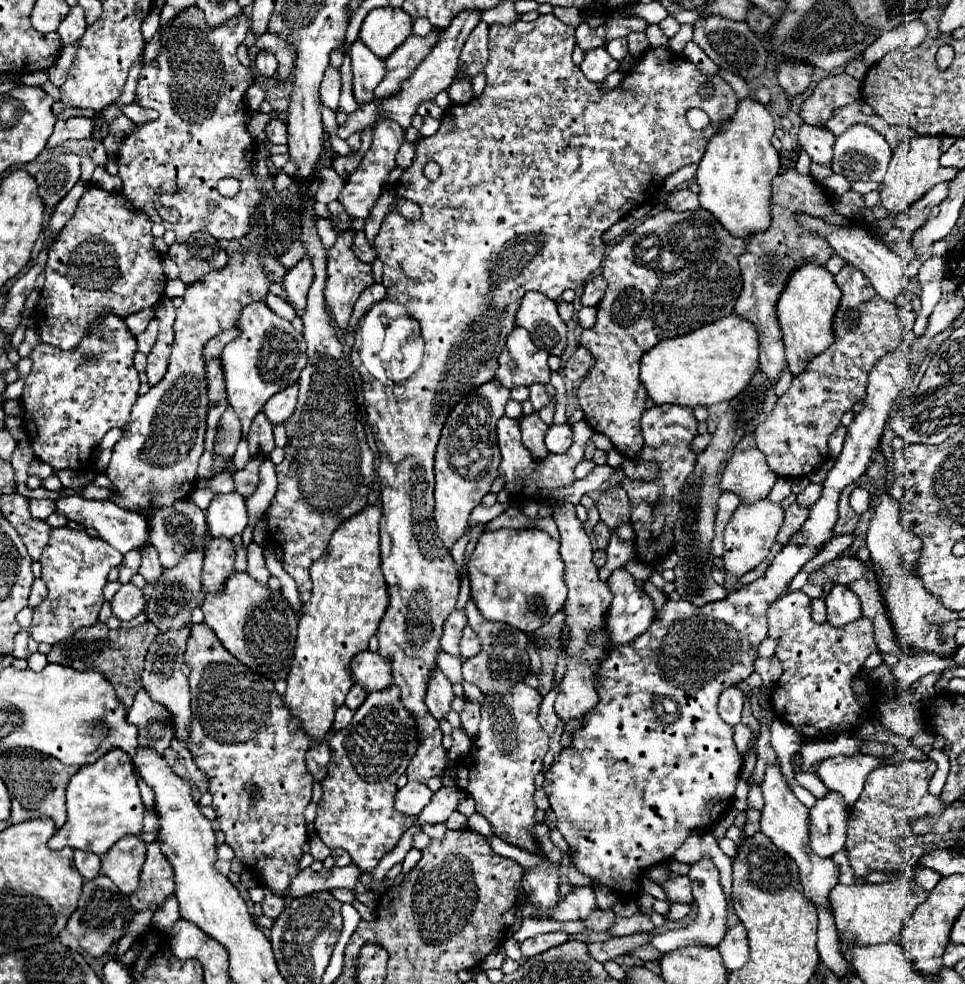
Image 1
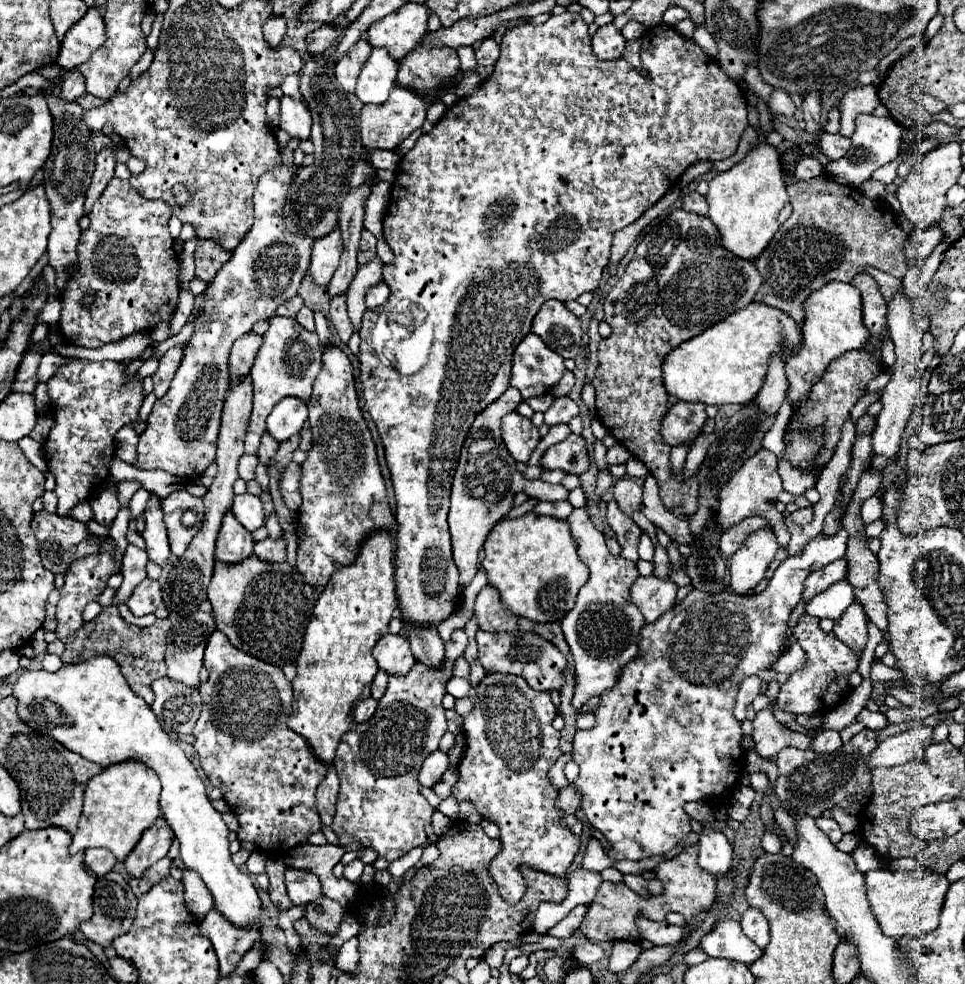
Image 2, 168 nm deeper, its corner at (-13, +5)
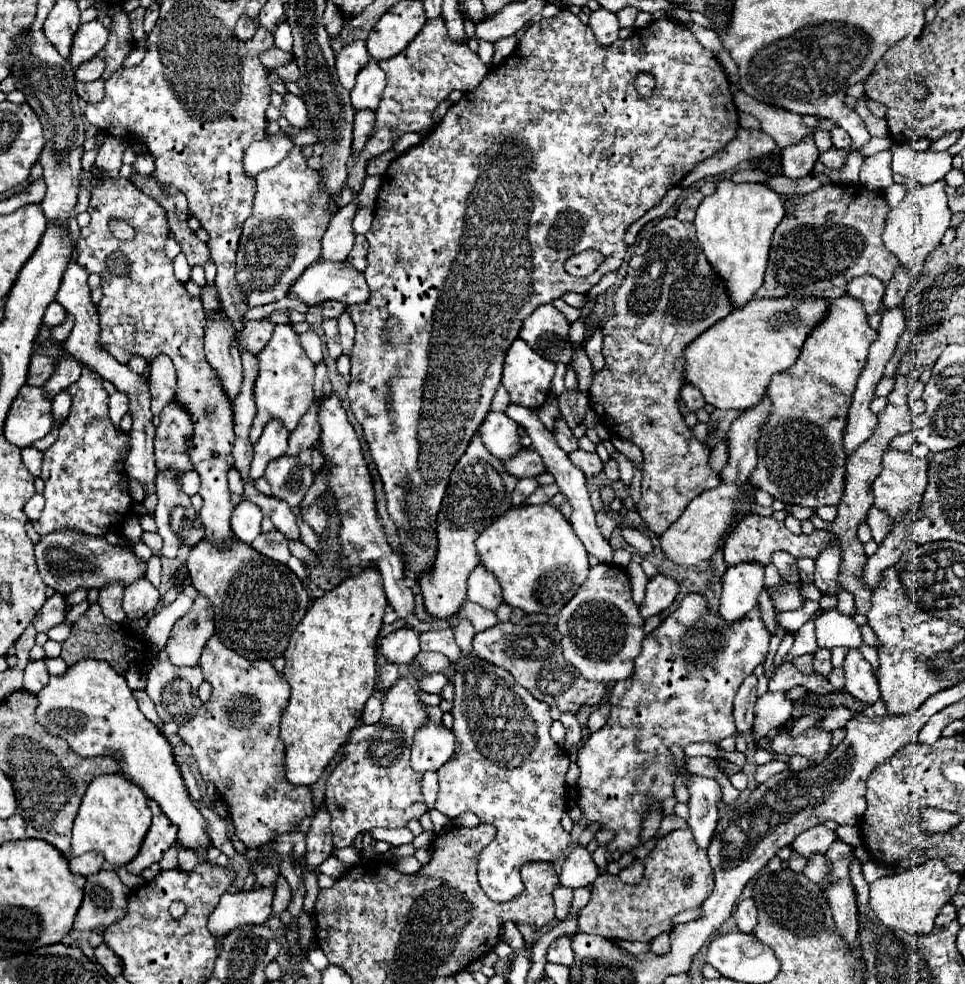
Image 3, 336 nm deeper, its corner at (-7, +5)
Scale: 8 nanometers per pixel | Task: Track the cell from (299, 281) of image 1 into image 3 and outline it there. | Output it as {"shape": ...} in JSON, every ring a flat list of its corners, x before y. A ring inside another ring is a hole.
{"shape":[[352,200,348,206,340,208,332,220,330,228,322,238,322,260,326,262,344,262,354,246,354,230,352,220,358,212,358,202]]}

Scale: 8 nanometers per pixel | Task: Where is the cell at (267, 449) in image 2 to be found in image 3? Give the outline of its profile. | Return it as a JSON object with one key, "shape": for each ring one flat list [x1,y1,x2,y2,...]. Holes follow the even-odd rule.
{"shape":[[284,455,268,464,264,478,272,486,274,498,280,498,296,508,312,486,314,472,308,466,300,466,297,457]]}

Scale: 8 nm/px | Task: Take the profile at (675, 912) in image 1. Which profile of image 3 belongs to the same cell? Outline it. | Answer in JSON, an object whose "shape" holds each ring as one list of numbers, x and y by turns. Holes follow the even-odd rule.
{"shape":[[660,934,652,940,652,952,654,954,668,954,670,952,670,940,668,934]]}

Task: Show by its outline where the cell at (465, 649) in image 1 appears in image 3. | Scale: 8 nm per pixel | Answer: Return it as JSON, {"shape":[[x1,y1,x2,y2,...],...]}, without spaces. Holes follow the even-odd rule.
{"shape":[[498,622,494,628,478,632,472,644,478,658,508,670,534,698,546,702,548,706,556,706,562,712,576,714,582,706,596,706,604,698,606,682,580,678,580,672,562,656,556,624,518,626,512,622]]}

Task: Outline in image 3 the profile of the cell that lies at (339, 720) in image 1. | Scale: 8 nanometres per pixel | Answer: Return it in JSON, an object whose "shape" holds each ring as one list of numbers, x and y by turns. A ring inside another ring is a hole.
{"shape":[[370,698,364,706,364,712,362,712,362,722,364,724,376,724,380,720,380,714,382,714,382,702,378,698]]}

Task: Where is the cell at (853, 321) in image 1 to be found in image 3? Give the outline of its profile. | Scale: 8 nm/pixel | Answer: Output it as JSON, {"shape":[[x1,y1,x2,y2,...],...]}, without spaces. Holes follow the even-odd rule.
{"shape":[[872,276,854,278,848,284,848,294,852,298,856,298,858,302,862,302,866,314,874,314,874,312,880,310,884,290,886,290,886,284,880,282,878,278,872,278]]}

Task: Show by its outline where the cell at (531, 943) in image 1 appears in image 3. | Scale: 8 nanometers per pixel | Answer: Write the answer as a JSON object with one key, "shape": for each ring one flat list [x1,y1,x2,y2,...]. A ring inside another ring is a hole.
{"shape":[[580,888,580,890,574,890,574,900,572,900,572,910,570,910,570,916,580,914,580,910,588,904,588,900,590,900,590,888]]}

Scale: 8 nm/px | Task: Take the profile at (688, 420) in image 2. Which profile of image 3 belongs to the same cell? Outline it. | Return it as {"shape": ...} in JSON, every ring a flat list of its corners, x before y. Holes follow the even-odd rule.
{"shape":[[684,384,680,396,682,396,682,402,686,404,686,408,688,408,690,412,696,412,696,410,700,410,700,408,706,404,702,392,700,392,696,386,692,386,692,384]]}

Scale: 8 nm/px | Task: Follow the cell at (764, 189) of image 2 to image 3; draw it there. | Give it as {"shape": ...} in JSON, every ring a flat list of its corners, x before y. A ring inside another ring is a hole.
{"shape":[[720,180,716,192,700,202,694,220,696,240,716,274,724,278,732,308,742,308,762,286,772,234,782,218,782,196,764,184,734,184,732,180]]}

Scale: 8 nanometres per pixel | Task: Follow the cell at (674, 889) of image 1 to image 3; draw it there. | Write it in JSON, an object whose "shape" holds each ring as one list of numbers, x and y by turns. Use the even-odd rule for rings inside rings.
{"shape":[[678,828,668,832,650,856,644,860,644,876,638,884,624,884,617,875,600,874,594,882,592,898,580,912,580,932,598,934,608,940,620,938,630,942,650,942,662,932,672,930,672,918,688,908,698,908,712,892,712,866,706,850,696,846,692,830]]}

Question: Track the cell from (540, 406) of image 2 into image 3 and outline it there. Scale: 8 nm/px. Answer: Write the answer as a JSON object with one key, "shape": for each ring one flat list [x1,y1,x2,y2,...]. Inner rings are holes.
{"shape":[[550,396,548,398,548,402,544,402,544,406,540,406,538,410,538,416,540,416,540,420,542,420,542,424,550,430,550,432,554,432,554,422,560,418,560,410,558,410,558,400,554,398,554,396]]}

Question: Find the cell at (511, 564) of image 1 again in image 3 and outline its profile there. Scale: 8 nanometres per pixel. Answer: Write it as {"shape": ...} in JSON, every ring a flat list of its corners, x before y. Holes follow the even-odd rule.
{"shape":[[522,504,506,510,478,536,476,548,480,562,498,578,504,602,524,612,558,614,590,570,584,544,576,538,572,524,552,504]]}

